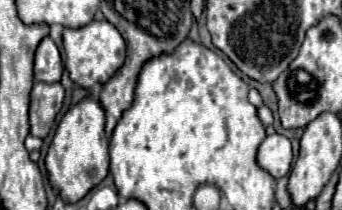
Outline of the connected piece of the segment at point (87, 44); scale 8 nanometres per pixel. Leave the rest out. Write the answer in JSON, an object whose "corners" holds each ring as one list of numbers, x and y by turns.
{"corners":[[92,20,90,24,76,30,64,28,62,40,66,52,66,70,70,72,70,78,82,88,90,88,96,82,104,84,124,62,124,38,108,20]]}

